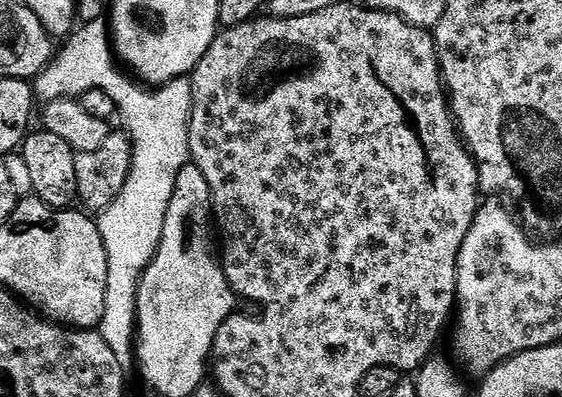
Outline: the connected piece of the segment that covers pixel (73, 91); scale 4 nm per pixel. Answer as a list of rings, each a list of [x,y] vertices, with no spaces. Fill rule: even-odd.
[[[104,20],[78,24],[62,45],[65,46],[56,50],[49,66],[32,82],[36,100],[48,103],[61,97],[73,99],[92,89],[104,91],[115,99],[119,121],[125,124],[124,132],[133,142],[131,175],[127,175],[127,183],[123,183],[123,191],[119,191],[115,203],[100,210],[96,218],[107,247],[107,299],[99,332],[107,347],[115,351],[119,363],[129,367],[135,361],[137,285],[159,251],[175,179],[191,161],[189,116],[193,110],[193,83],[189,77],[180,77],[166,85],[146,87],[134,79],[119,64],[111,44],[110,26]]]

